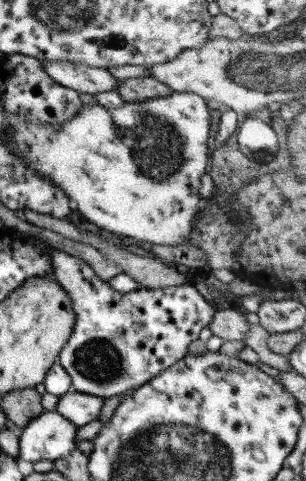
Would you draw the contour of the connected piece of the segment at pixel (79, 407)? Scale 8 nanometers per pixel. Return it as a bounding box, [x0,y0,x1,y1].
[56,391,104,427]

